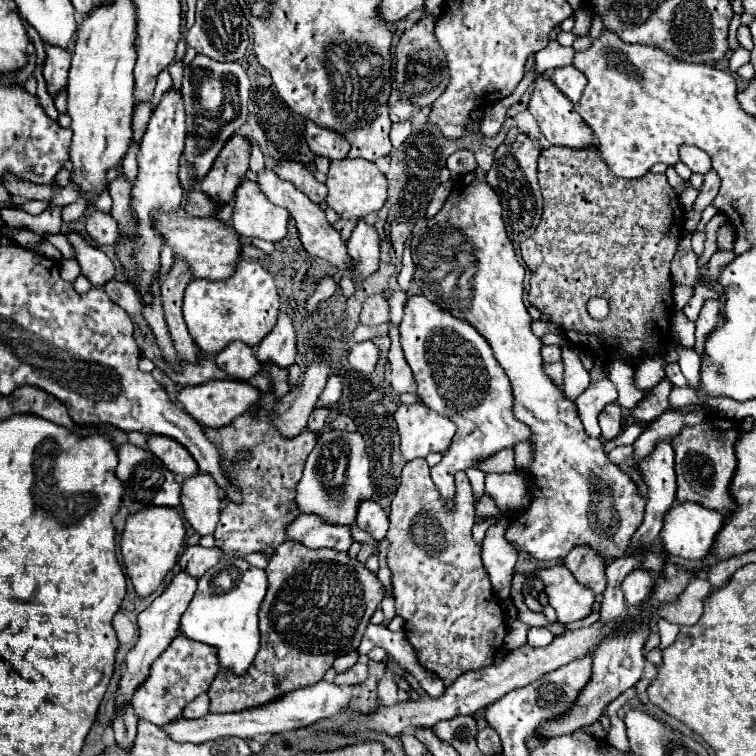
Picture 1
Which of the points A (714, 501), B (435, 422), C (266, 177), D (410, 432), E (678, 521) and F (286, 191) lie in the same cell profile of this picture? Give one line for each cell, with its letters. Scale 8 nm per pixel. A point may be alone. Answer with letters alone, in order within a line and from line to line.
A
B D
C F
E

